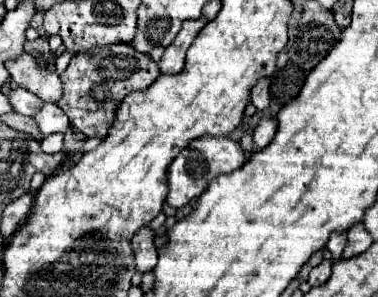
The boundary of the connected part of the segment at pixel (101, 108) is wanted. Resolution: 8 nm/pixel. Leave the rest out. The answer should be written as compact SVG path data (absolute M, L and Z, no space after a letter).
M116 43L110 47L98 47L94 53L78 53L68 63L68 69L60 75L64 83L64 95L60 99L60 109L68 115L70 125L86 137L104 139L122 97L132 91L150 87L160 75L158 65L150 55L134 51L128 43Z

